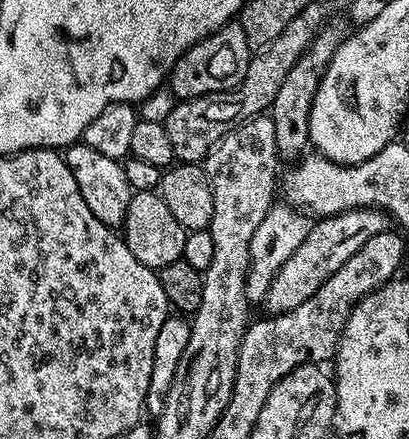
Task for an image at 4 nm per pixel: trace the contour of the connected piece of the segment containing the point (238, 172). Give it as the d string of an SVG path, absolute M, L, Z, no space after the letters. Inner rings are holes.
M269 114L255 115L253 119L239 123L217 146L220 148L218 167L226 179L220 181L222 187L218 187L218 182L216 185L210 185L214 194L214 212L208 230L212 239L218 239L218 263L214 263L214 271L204 273L200 309L193 312L190 324L191 339L185 354L190 368L185 368L184 386L195 397L202 396L205 391L218 391L222 399L230 399L233 393L234 380L238 375L239 351L243 335L248 328L246 284L242 282L242 267L251 267L250 256L246 253L246 239L252 241L256 229L264 220L265 215L258 213L267 214L276 203L276 199L272 197L276 177L262 177L262 165L280 163L268 161L262 147L262 133L268 133L272 128L273 121ZM244 199L252 209L240 209Z

